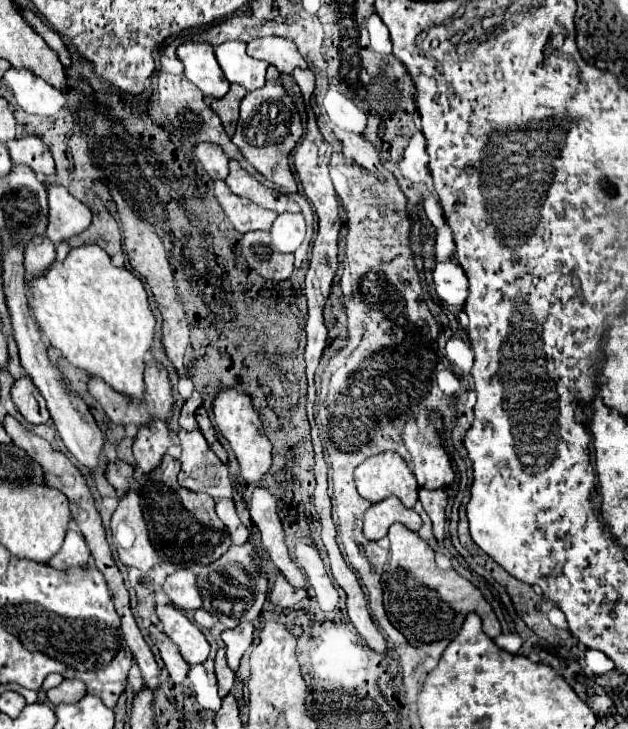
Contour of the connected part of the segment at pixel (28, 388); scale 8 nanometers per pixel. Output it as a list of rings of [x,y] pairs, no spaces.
[[[21,376],[19,380],[15,380],[11,396],[13,396],[13,402],[15,402],[17,410],[21,412],[21,416],[27,422],[43,424],[43,422],[49,420],[45,400],[43,400],[41,392],[37,390],[37,386],[33,384],[33,380],[29,376]]]

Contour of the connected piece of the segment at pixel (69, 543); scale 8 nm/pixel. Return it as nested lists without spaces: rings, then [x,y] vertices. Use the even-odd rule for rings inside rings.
[[[71,532],[65,536],[63,548],[59,550],[59,554],[55,558],[51,558],[49,566],[57,568],[57,570],[67,570],[73,566],[89,566],[91,564],[91,552],[85,544],[85,538],[77,532]]]

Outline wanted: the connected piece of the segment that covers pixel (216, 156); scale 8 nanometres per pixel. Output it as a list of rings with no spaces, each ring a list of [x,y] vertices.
[[[195,146],[195,158],[203,166],[203,170],[209,174],[211,180],[225,180],[227,178],[227,158],[225,152],[219,146]]]

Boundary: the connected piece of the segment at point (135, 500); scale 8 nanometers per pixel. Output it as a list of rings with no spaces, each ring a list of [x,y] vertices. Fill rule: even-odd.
[[[129,490],[113,512],[111,536],[119,560],[127,568],[139,568],[141,572],[149,572],[163,562],[153,544],[149,542],[149,530],[143,518],[141,498],[135,490]]]

